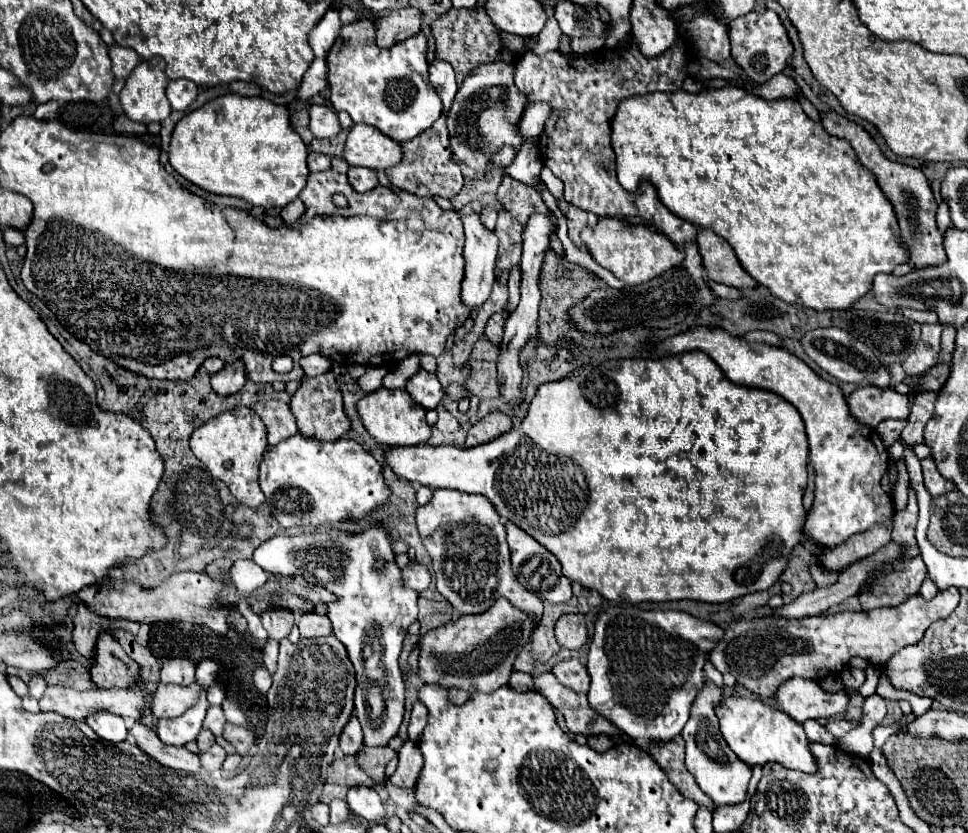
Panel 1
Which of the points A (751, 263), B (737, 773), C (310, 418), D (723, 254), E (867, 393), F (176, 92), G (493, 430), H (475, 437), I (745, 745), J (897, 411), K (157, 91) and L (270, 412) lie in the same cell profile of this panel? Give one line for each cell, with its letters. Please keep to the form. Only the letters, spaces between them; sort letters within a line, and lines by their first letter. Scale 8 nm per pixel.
A
B
C
D
E J
F
G H
I
K
L

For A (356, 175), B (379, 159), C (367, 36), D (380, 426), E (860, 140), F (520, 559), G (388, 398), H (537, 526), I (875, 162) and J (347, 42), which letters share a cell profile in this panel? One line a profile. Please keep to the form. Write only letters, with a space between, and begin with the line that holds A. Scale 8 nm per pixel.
A
B
C J
D G
E I
F
H

